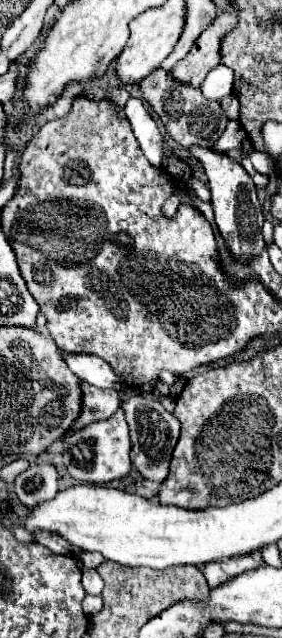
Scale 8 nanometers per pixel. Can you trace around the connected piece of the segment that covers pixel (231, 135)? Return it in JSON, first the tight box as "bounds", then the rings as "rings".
{"bounds":[216,121,246,151],"rings":[[[228,121],[226,131],[216,141],[216,151],[226,151],[226,149],[232,149],[232,145],[242,145],[244,139],[246,135],[244,135],[244,129],[238,125],[238,121]]]}

